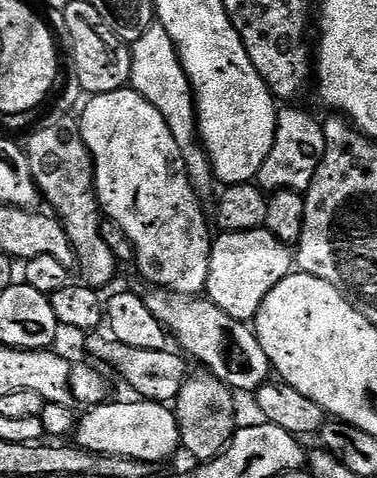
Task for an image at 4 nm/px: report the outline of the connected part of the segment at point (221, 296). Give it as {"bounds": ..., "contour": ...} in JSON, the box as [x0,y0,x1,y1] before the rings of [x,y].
{"bounds":[204,228,283,323],"contour":[[[264,228],[256,230],[230,230],[221,232],[212,239],[209,248],[209,275],[204,293],[227,316],[237,322],[252,323],[257,316],[267,292],[277,283],[273,265],[283,250],[283,243],[272,232]]]}

